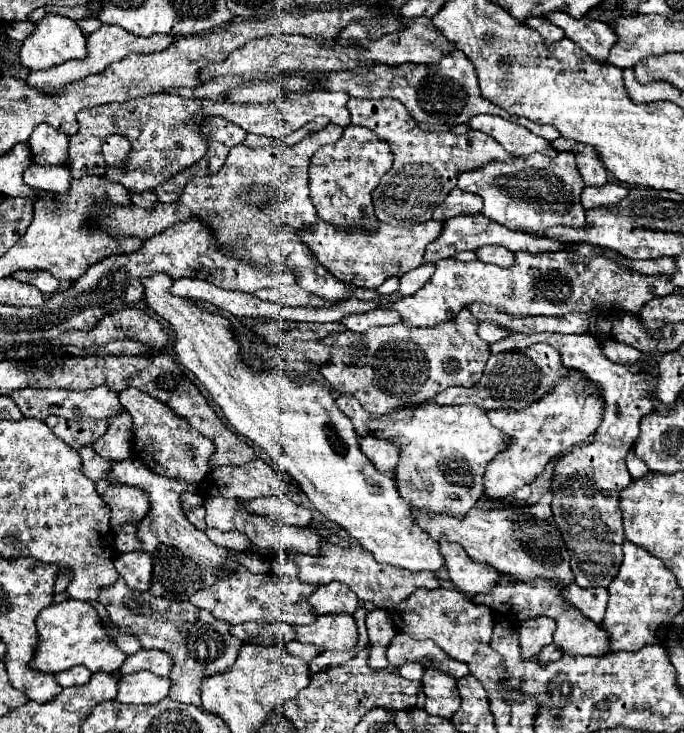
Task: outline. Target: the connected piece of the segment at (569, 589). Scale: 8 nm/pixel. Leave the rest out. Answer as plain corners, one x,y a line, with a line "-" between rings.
577,583
567,585
561,591
561,597
567,605
575,607
583,617
591,619
593,623
601,623
605,607
607,607
607,589
603,587
579,587

